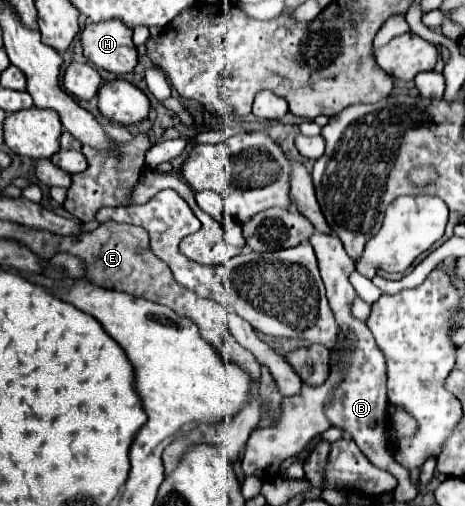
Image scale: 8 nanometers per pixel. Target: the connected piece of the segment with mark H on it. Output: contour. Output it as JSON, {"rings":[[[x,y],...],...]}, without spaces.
{"rings":[[[121,21],[87,25],[81,33],[83,55],[99,69],[117,75],[129,73],[137,65],[137,49],[131,35],[133,31],[129,31],[127,25],[121,25]]]}

